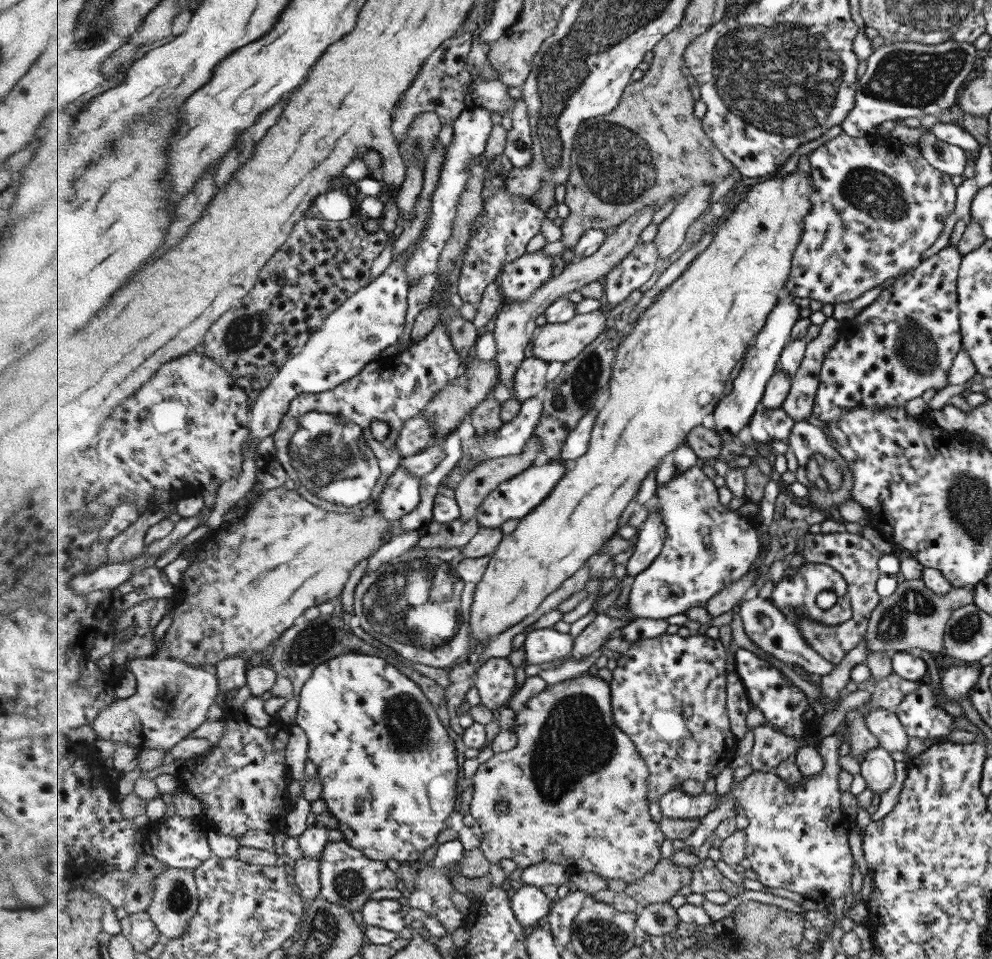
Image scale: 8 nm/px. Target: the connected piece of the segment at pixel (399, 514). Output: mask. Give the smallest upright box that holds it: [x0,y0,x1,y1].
[378,467,422,522]

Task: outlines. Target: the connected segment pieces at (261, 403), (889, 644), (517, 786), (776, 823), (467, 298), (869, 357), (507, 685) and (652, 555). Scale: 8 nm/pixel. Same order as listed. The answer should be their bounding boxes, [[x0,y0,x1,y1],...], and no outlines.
[[244,196,434,452],[866,578,974,655],[470,674,668,886],[660,734,852,907],[461,184,548,304],[816,244,963,423],[477,657,516,710],[627,511,668,577]]

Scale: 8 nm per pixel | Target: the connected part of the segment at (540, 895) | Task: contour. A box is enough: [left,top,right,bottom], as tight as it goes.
[513,885,554,931]

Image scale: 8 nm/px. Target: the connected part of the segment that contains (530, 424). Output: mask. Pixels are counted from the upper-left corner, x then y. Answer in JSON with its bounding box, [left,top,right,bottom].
[440,395,546,495]

